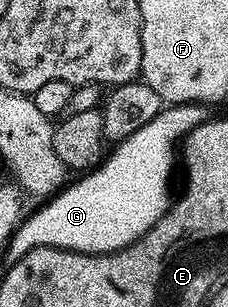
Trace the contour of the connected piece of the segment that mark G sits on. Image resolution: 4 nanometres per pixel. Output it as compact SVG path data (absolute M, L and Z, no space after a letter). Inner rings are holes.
M180 103L174 106L163 106L162 112L144 129L136 129L132 137L121 140L114 152L107 154L93 171L83 174L79 183L71 182L65 189L58 191L49 201L43 202L39 211L34 211L21 220L20 227L26 231L46 231L46 236L40 239L44 247L64 247L68 251L89 251L101 253L104 251L118 251L134 243L160 221L172 202L170 195L170 170L176 167L176 148L183 142L184 136L211 118L209 106L202 103Z

